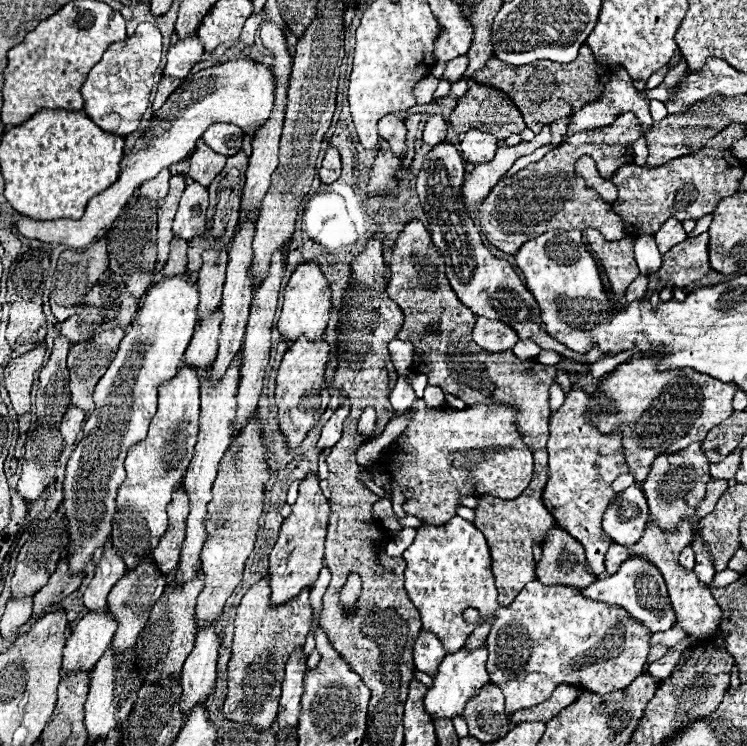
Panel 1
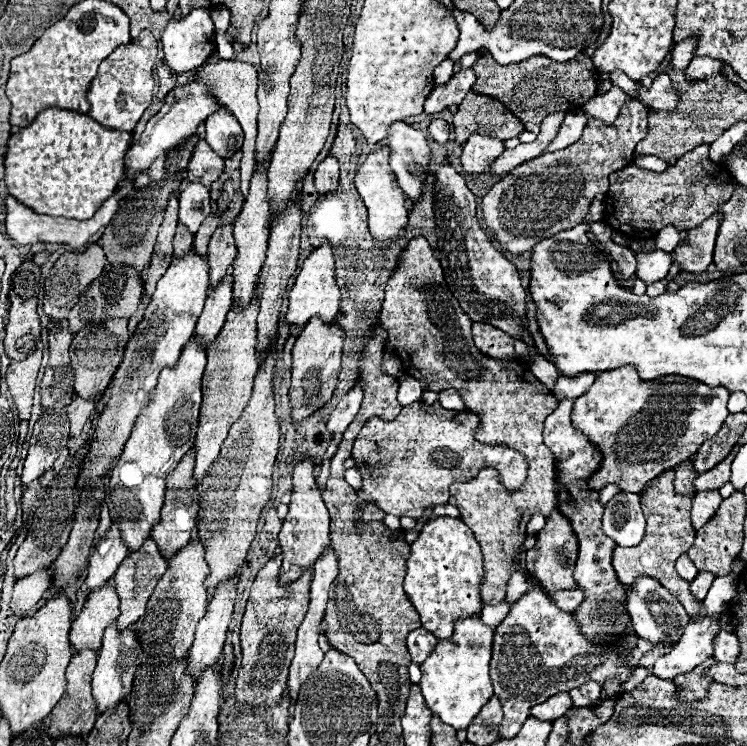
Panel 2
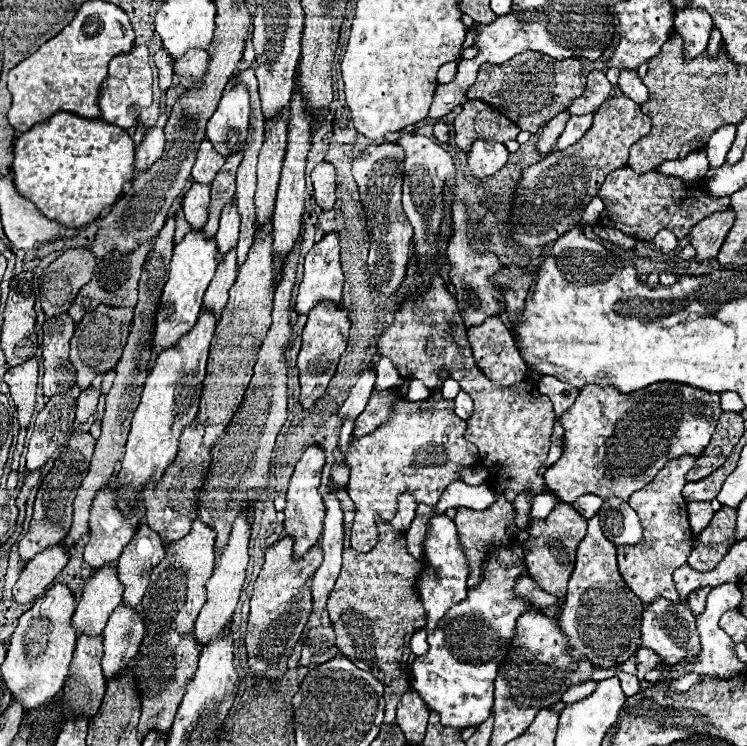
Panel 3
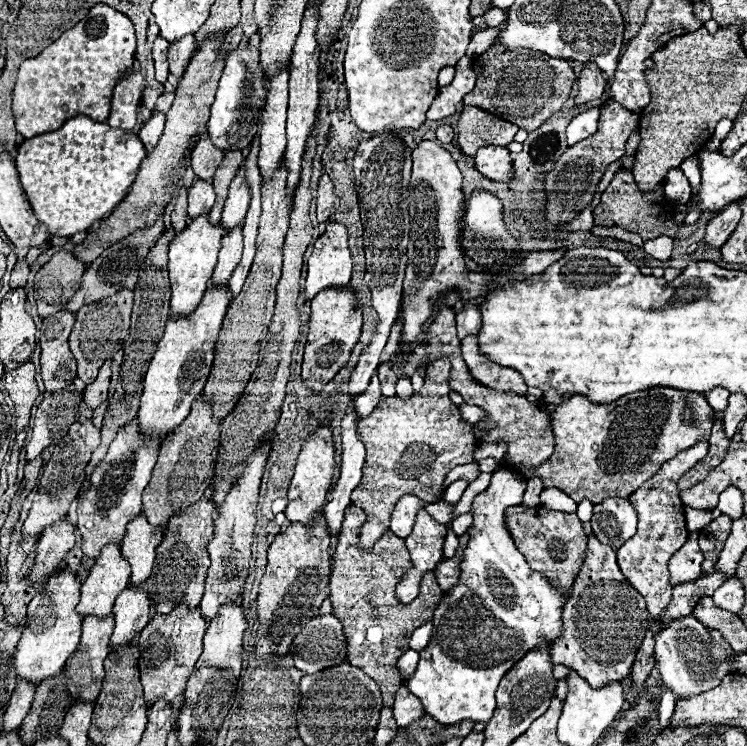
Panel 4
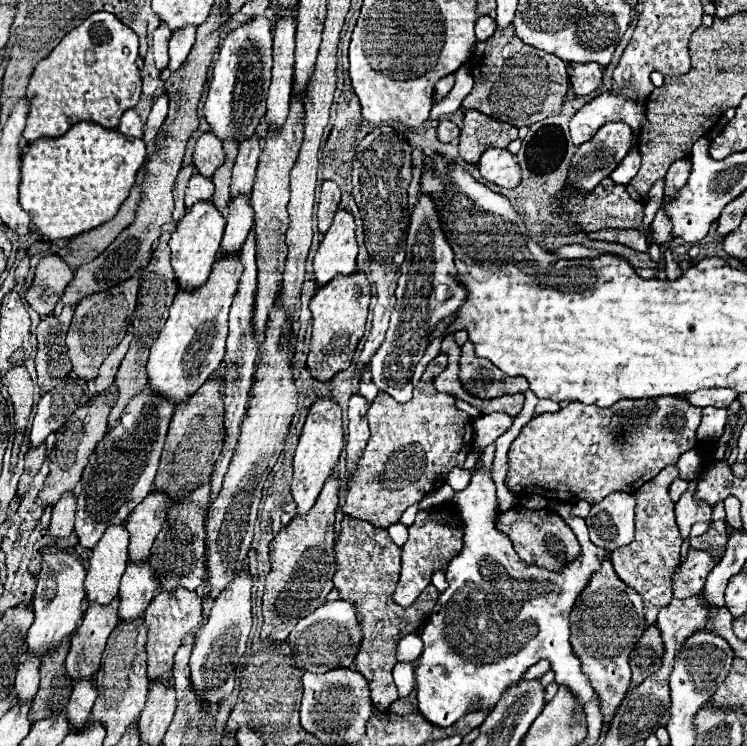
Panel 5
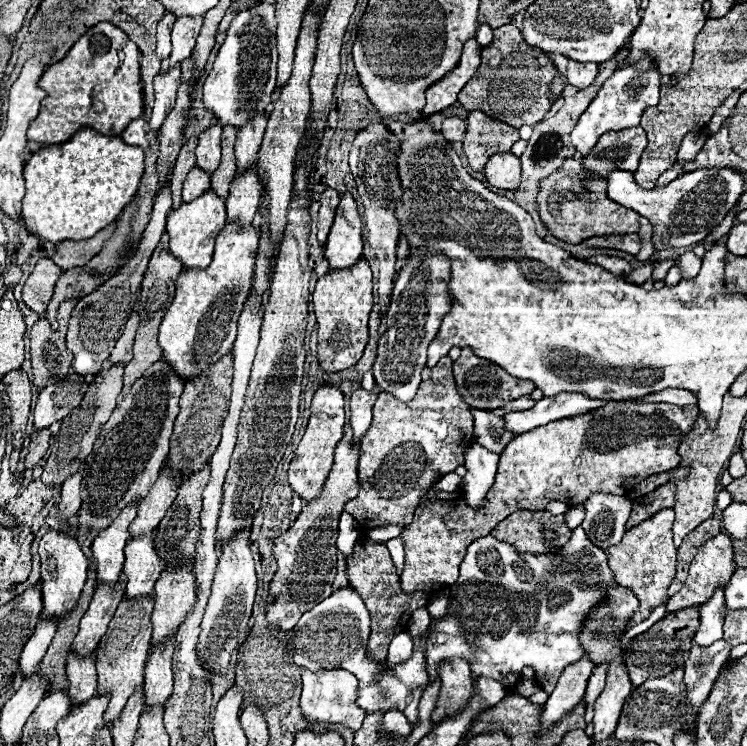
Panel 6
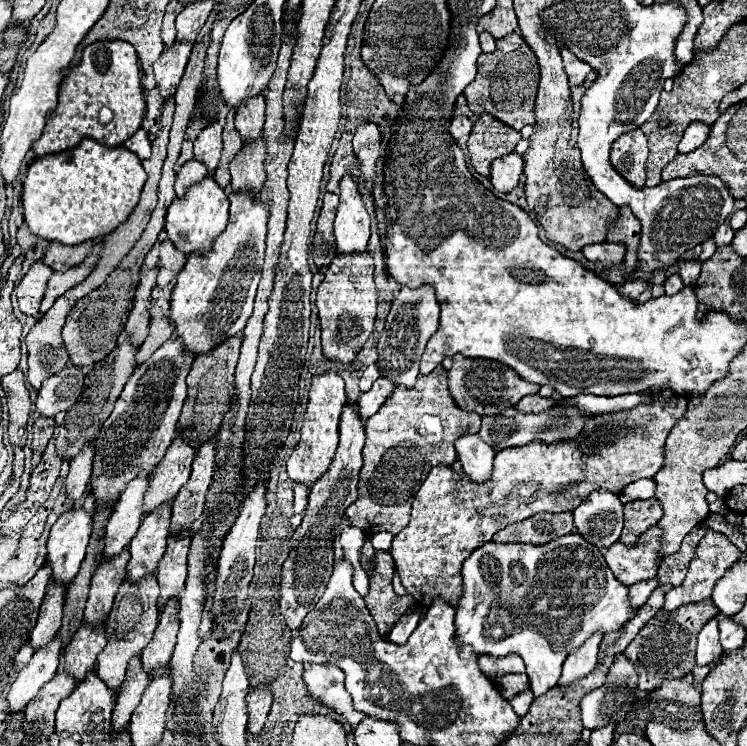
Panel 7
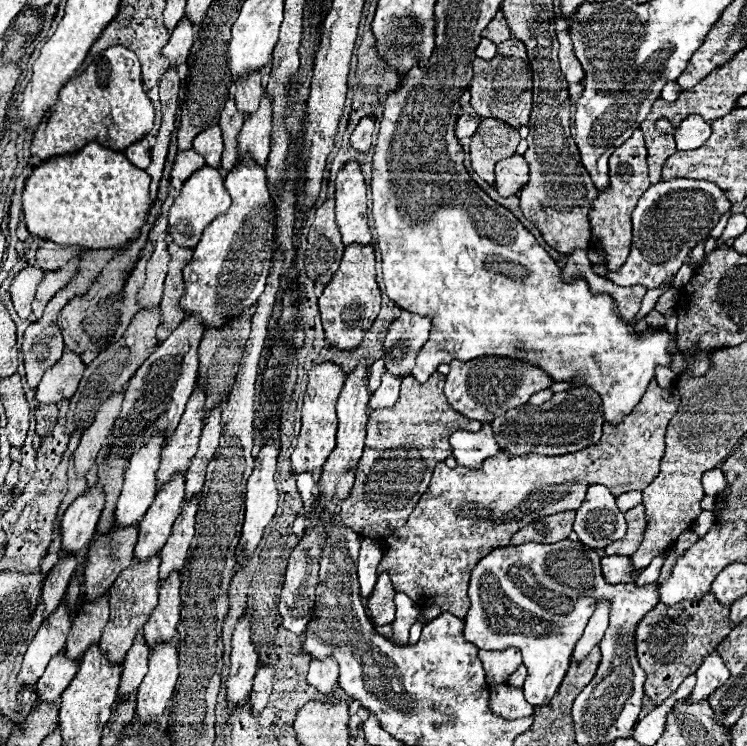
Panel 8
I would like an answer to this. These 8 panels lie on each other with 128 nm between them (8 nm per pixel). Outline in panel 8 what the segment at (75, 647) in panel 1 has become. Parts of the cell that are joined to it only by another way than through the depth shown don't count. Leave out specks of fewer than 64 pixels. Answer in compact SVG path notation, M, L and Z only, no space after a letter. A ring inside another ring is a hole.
M164 436L152 440L132 454L124 472L124 486L116 506L116 522L120 526L140 524L156 494L156 470L160 464L160 450Z

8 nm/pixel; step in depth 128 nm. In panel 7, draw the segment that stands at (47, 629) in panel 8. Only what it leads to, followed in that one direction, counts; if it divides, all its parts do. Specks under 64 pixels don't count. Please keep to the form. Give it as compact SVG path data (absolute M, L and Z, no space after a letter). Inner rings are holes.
M54 636L44 648L38 648L34 652L30 662L22 668L22 672L10 686L8 692L10 714L16 714L22 708L26 708L26 704L36 696L36 692L52 678L60 662L60 652L62 652L62 640L58 636Z

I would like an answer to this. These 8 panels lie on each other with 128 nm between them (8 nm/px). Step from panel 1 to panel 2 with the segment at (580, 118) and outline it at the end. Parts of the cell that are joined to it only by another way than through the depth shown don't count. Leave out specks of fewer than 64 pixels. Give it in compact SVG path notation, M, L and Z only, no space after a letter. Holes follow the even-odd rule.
M612 86L606 94L602 96L596 96L592 100L588 100L586 104L586 116L588 118L598 118L602 120L604 124L612 124L612 120L618 118L618 112L620 112L620 106L628 100L628 94L622 92L620 88Z

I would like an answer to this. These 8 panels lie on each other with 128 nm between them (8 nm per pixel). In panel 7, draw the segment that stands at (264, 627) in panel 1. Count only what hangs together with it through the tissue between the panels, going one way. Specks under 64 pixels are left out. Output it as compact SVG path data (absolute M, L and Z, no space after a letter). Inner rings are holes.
M344 406L340 416L340 442L338 450L332 458L328 472L316 480L310 488L308 508L302 518L302 524L290 538L290 556L282 566L282 582L280 582L280 612L286 618L290 630L296 630L304 616L316 606L320 596L326 590L332 564L334 564L334 540L340 530L340 522L344 510L358 498L358 474L362 468L362 448L366 442L364 422L354 406Z

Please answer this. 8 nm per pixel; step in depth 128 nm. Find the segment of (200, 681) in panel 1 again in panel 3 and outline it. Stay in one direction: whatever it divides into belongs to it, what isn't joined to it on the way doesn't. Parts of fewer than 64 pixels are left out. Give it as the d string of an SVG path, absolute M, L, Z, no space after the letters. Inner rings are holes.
M244 510L234 520L230 538L226 542L226 548L218 554L214 570L212 570L212 576L206 582L208 600L202 606L202 610L200 610L198 618L196 618L196 628L194 628L194 634L196 634L196 640L198 640L200 646L208 644L220 630L224 630L230 624L230 618L232 618L234 608L236 608L238 598L240 598L240 590L242 590L242 584L244 584L246 568L248 568L248 540L250 540L250 532L252 532L250 530L250 516Z

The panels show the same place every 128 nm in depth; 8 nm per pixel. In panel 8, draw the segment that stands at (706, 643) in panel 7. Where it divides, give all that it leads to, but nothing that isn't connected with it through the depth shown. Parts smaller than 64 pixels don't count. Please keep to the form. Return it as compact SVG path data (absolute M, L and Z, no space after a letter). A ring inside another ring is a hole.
M712 652L704 658L696 676L698 676L698 682L696 682L694 690L690 692L690 696L686 698L692 704L696 704L700 700L708 700L708 696L712 696L712 692L716 692L716 688L720 688L728 680L730 672L724 666L724 662L720 660L720 656L716 656L716 652Z

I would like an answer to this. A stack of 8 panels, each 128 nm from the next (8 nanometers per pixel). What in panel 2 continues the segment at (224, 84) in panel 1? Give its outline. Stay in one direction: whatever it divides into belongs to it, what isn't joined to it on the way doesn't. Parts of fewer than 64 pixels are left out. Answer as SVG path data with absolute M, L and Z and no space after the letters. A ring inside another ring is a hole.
M190 82L186 86L176 86L166 96L166 104L162 106L162 110L148 120L146 130L142 134L142 142L132 146L126 154L126 180L128 182L132 182L138 172L146 170L158 154L166 154L170 148L186 142L212 112L222 108L222 104L218 104L212 96L208 96L206 90L208 90L208 86L204 86L200 82ZM114 192L114 194L96 210L96 214L94 214L90 220L78 222L78 220L72 220L72 218L54 218L54 216L46 216L46 214L36 214L34 210L26 208L24 204L20 204L16 198L6 196L6 232L8 232L10 238L16 240L20 246L38 244L38 242L50 242L50 244L70 244L72 248L80 250L80 248L86 248L90 236L94 236L100 228L104 228L104 226L112 220L114 212L118 210L118 202L120 202L120 196L118 196L118 192Z

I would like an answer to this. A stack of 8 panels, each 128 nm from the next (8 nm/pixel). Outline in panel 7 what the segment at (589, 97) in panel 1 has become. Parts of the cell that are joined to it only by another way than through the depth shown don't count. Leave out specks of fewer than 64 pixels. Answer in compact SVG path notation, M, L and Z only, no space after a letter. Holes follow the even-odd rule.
M508 34L496 40L496 52L482 54L476 64L476 78L472 84L466 86L464 96L468 100L468 108L480 114L492 114L496 120L520 130L534 122L534 100L538 88L538 62L532 54L530 46L518 34Z

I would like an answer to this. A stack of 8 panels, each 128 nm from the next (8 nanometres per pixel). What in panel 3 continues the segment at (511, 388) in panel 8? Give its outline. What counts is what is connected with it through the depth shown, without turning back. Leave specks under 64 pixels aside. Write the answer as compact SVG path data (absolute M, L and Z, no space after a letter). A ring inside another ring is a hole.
M494 316L492 320L486 320L484 324L470 328L468 330L468 342L470 342L470 348L472 348L472 356L476 360L476 366L492 382L496 382L504 388L516 388L516 384L520 384L524 380L526 364L524 364L524 360L520 358L520 354L514 346L514 338L510 334L510 328L500 318Z

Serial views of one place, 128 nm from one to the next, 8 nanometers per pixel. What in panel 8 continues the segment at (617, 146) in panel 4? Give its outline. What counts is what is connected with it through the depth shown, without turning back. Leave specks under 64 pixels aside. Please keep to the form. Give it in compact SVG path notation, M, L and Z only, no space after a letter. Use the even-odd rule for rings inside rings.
M636 130L622 146L610 156L610 184L604 192L598 192L598 198L590 204L590 248L602 250L606 254L606 268L610 272L618 270L628 254L632 244L632 222L630 214L638 204L638 198L648 190L648 166L646 166L646 146L642 132Z

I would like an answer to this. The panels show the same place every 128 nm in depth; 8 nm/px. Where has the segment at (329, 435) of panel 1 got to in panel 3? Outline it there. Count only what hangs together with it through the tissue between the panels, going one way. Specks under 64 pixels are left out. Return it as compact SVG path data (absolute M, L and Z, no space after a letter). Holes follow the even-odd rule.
M368 366L366 370L360 372L360 378L358 382L354 384L354 388L350 390L348 398L344 400L344 404L340 406L338 410L338 416L342 416L344 420L348 418L358 418L360 412L366 408L368 404L368 398L372 394L372 388L374 388L374 380L376 380L376 374L374 374L374 368Z

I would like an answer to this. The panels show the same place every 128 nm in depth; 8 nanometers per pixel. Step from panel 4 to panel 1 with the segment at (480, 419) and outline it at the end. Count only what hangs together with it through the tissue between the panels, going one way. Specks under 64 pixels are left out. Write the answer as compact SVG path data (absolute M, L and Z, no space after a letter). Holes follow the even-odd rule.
M426 386L426 390L424 390L424 402L428 406L432 406L432 408L440 408L440 406L444 406L446 398L444 398L444 392L438 386Z

